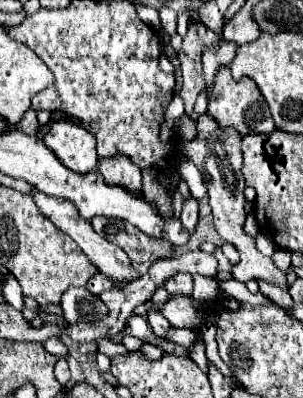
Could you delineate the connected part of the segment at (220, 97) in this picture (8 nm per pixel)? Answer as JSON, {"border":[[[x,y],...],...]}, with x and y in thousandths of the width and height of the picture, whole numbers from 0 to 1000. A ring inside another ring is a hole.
{"border":[[[752,166],[733,171],[713,186],[706,201],[706,231],[686,251],[686,286],[700,296],[713,296],[719,317],[733,322],[772,322],[785,327],[799,342],[805,337],[891,337],[898,327],[911,327],[898,286],[851,226],[851,216],[838,216],[838,201],[825,196],[799,196],[799,201],[772,201]]]}

